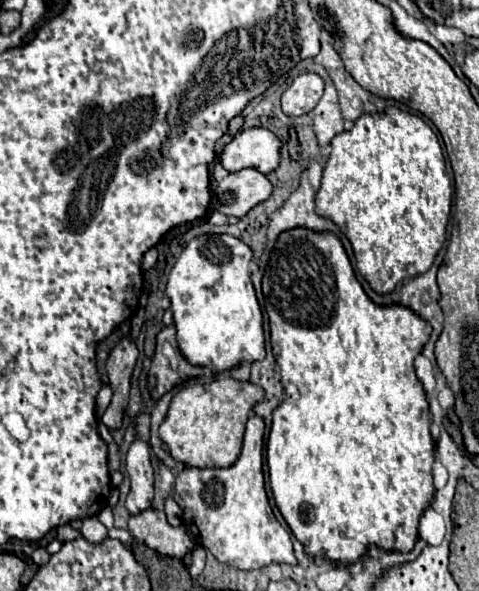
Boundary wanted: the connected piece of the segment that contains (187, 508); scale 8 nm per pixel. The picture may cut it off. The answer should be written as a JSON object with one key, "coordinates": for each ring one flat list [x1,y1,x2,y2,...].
{"coordinates":[[257,414,249,416,245,440,243,440,243,452,239,460,229,468,185,468,177,480,175,480,175,492,173,498,179,504,183,512,183,522,187,530,193,534,197,544,207,548,221,564,239,568,239,570,259,570,263,566,269,566,273,562,277,564,297,564,297,558,293,554,291,536,287,530,277,522,273,516,273,510,269,506,269,498,265,492,265,478,263,478,263,432,265,424]]}

